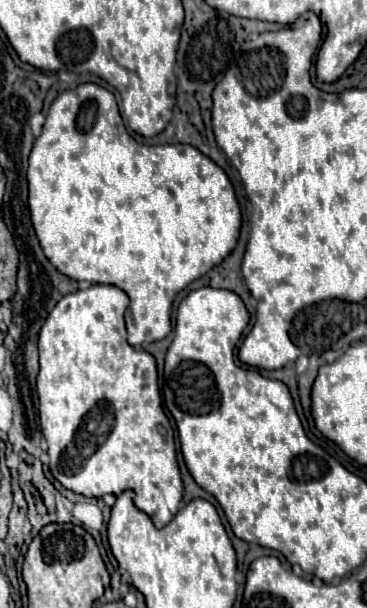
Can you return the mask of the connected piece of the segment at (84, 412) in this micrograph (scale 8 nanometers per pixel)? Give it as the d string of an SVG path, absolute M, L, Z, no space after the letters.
M92 284L86 290L66 294L48 314L40 330L40 428L48 442L50 470L62 486L84 494L102 498L106 494L120 496L124 490L158 488L162 502L134 502L144 510L156 528L166 526L180 508L184 484L176 460L174 430L162 410L158 388L156 360L144 350L136 350L126 340L124 312L128 308L124 290L110 284Z

